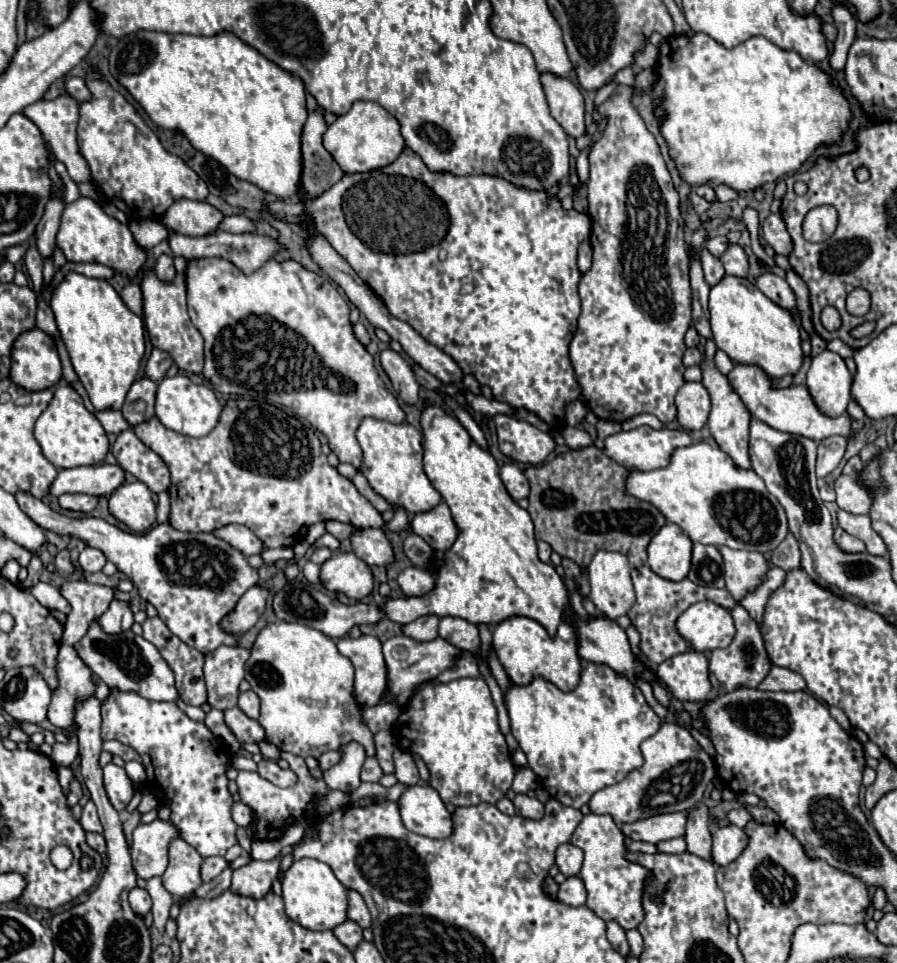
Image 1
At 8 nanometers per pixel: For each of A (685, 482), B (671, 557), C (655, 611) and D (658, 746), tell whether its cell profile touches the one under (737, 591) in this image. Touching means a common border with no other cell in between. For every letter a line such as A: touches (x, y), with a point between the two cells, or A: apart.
A: touches (744, 549)
B: apart
C: touches (731, 595)
D: apart

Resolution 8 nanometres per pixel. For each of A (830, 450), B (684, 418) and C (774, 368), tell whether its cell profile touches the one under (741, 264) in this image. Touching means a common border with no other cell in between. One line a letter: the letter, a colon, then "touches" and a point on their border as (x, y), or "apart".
A: apart
B: apart
C: touches (735, 275)

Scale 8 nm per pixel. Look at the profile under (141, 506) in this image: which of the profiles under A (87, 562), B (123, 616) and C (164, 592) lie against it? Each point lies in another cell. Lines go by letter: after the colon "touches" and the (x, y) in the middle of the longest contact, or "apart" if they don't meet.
A: apart
B: apart
C: touches (142, 532)

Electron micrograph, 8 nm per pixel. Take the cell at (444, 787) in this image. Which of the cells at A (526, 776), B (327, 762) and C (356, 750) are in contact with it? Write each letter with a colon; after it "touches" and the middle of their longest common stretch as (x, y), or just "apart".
A: touches (513, 778)
B: apart
C: apart

